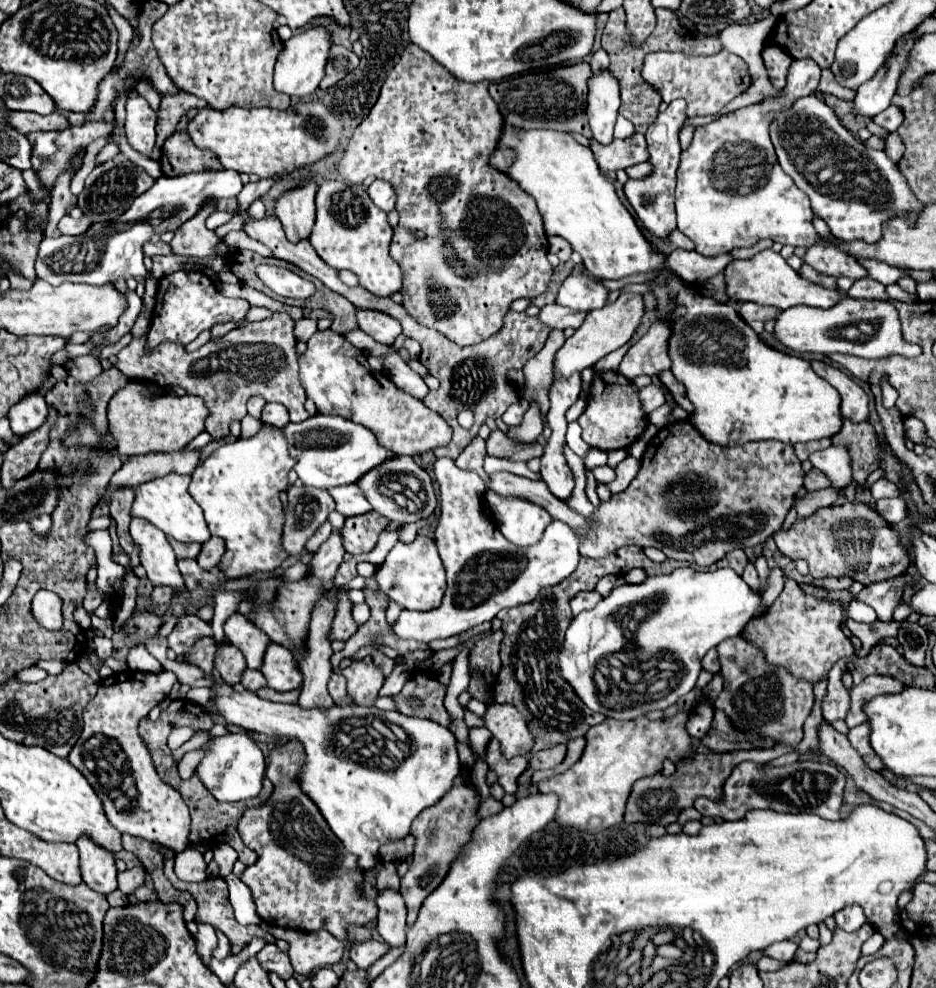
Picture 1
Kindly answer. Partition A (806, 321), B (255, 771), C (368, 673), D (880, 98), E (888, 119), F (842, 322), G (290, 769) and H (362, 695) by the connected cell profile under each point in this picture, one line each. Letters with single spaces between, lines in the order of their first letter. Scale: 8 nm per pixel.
A F
B
C H
D
E
G

